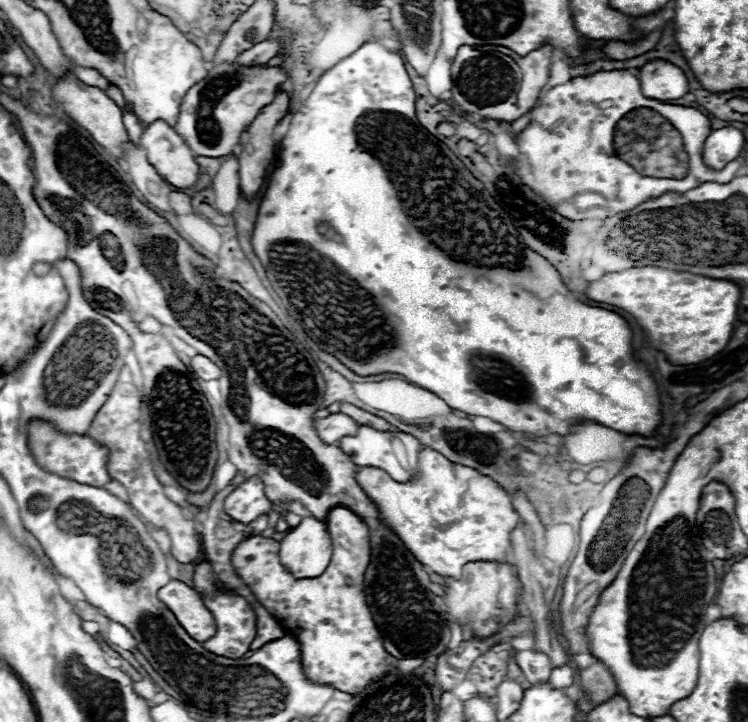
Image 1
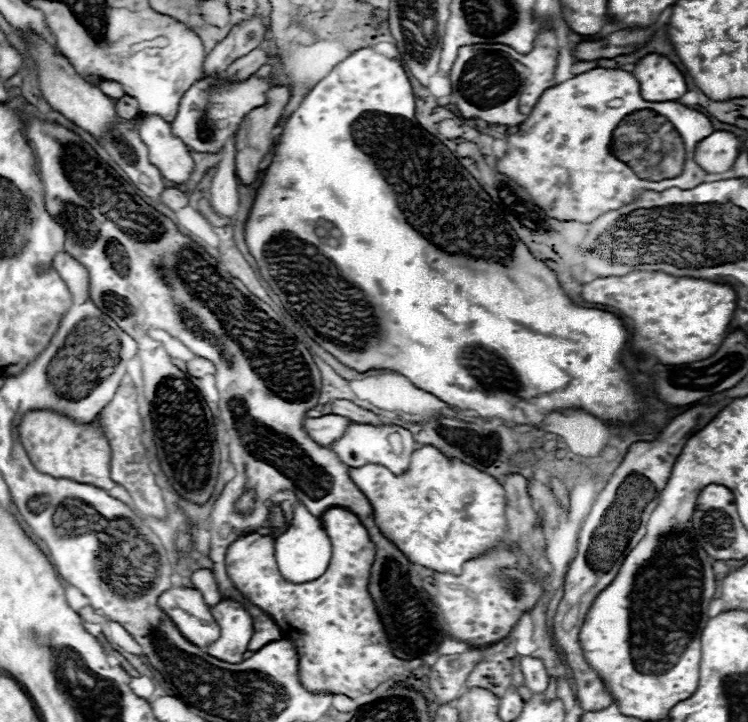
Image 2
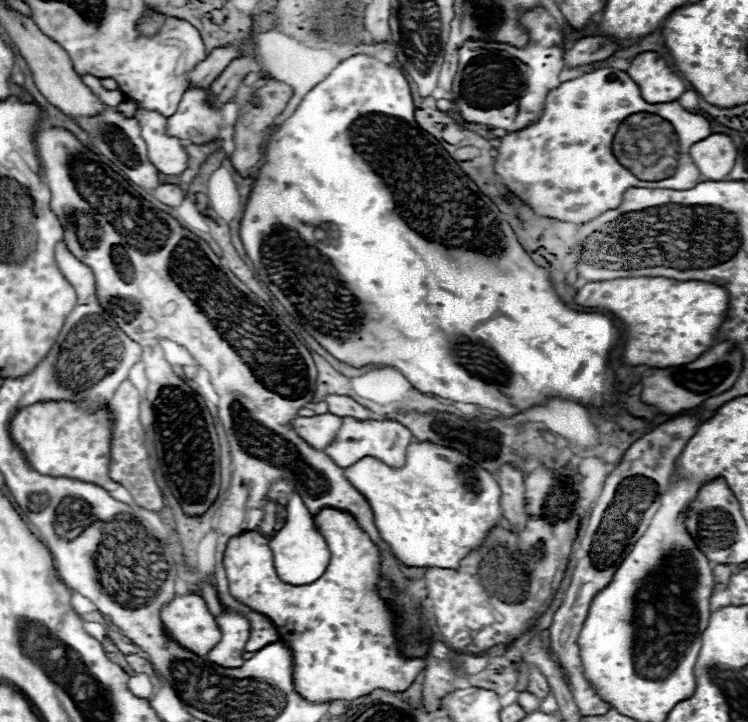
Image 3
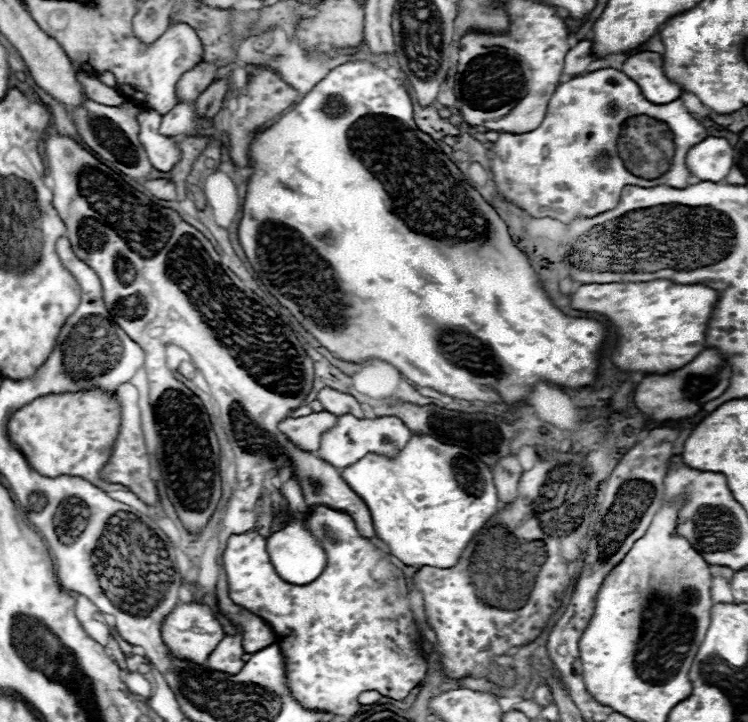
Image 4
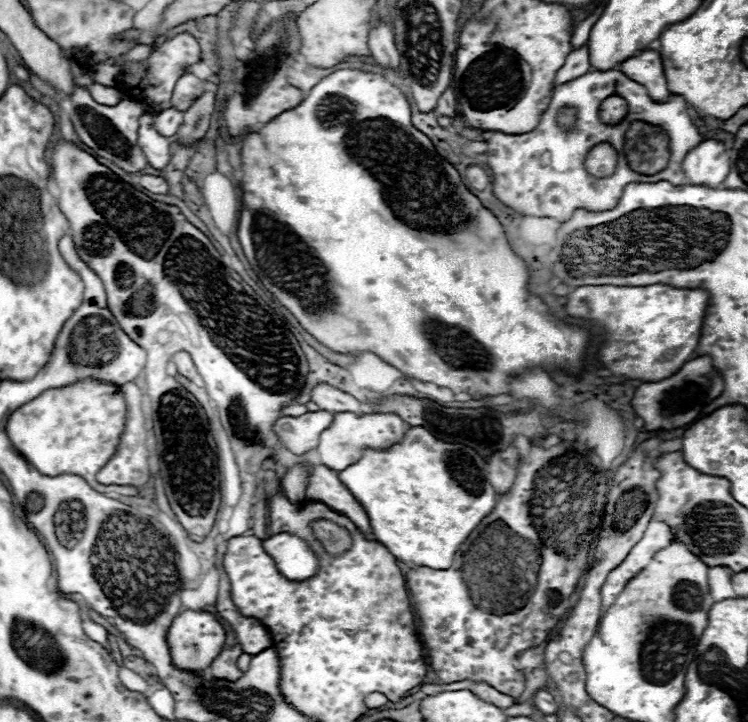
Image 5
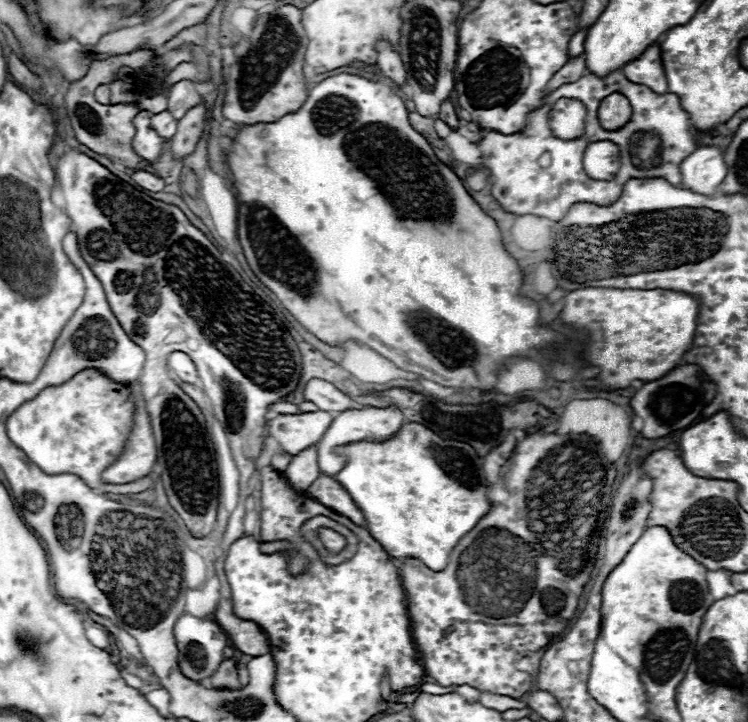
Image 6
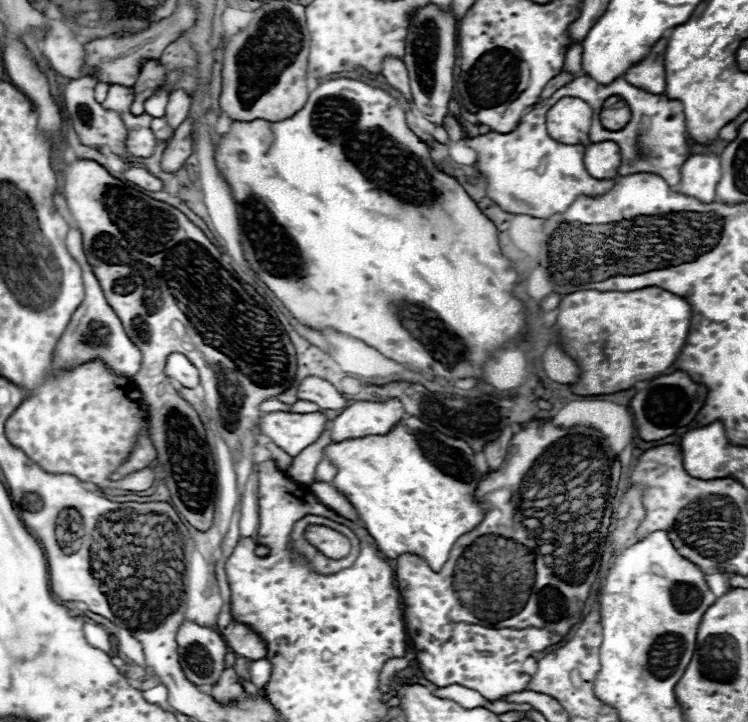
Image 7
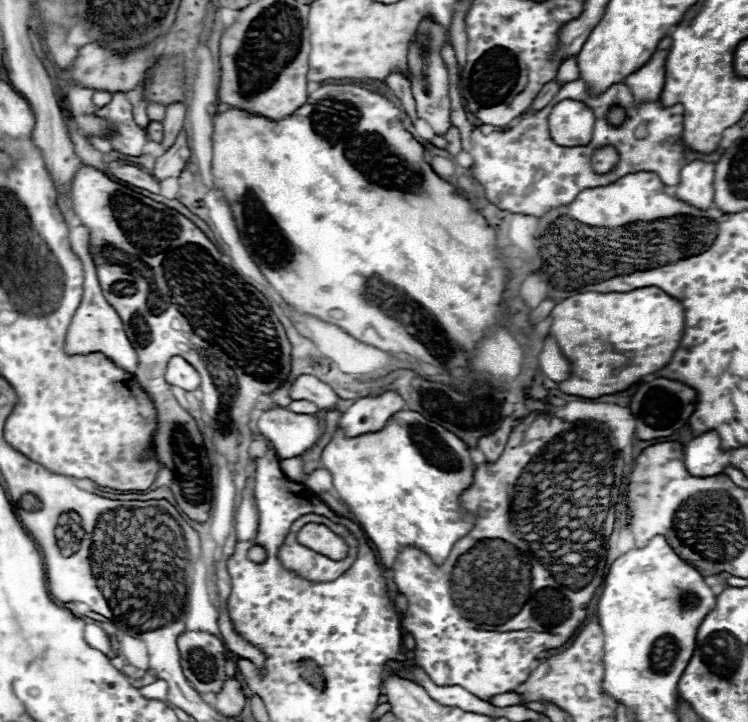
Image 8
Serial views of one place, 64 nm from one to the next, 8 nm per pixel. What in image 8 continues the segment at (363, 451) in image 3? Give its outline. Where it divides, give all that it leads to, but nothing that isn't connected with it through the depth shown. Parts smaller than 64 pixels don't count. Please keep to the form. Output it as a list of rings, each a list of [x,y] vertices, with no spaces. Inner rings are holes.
[[[386,392],[382,396],[358,398],[340,418],[338,428],[346,436],[354,438],[368,432],[380,432],[386,422],[404,408],[404,400],[398,392]],[[318,468],[314,470],[308,480],[306,480],[306,486],[314,492],[314,494],[320,494],[322,490],[332,490],[332,474],[324,468]]]

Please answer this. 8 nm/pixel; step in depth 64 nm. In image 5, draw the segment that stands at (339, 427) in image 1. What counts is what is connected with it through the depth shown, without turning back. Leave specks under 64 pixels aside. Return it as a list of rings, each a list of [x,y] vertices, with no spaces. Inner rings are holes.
[[[308,412],[302,416],[282,416],[274,424],[274,432],[282,444],[294,454],[306,454],[318,446],[320,432],[326,430],[334,420],[330,412]]]

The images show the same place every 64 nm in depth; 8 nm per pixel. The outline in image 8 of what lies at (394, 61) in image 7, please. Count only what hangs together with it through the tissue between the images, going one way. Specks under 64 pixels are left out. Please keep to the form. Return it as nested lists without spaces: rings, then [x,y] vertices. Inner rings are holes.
[[[390,72],[388,78],[386,78],[386,84],[402,100],[406,114],[412,120],[416,120],[416,104],[414,104],[414,96],[412,96],[412,90],[410,90],[410,80],[402,72]]]

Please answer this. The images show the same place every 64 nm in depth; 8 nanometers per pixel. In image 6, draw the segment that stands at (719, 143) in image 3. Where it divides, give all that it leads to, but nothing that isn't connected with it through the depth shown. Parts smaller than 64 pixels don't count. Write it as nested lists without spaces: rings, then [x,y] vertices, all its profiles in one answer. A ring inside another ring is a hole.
[[[700,146],[680,164],[680,172],[684,188],[710,196],[728,174],[724,152],[718,146]]]

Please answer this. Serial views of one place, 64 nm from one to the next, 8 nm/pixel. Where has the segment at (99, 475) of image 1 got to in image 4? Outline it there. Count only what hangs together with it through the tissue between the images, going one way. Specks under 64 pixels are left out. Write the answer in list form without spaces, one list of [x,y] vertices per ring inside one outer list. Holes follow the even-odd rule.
[[[100,390],[49,394],[16,410],[8,420],[8,436],[24,454],[28,464],[42,476],[78,476],[104,492],[122,490],[122,484],[104,482],[98,474],[112,454],[120,428],[120,406],[114,396]]]

